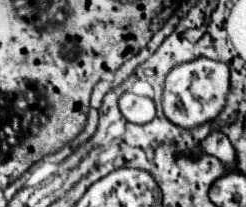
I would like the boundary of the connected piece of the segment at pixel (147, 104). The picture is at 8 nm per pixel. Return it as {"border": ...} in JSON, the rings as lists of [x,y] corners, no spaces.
{"border":[[[124,93],[120,97],[120,111],[130,123],[146,123],[148,109],[154,109],[154,101],[148,97],[138,97],[134,93]]]}

